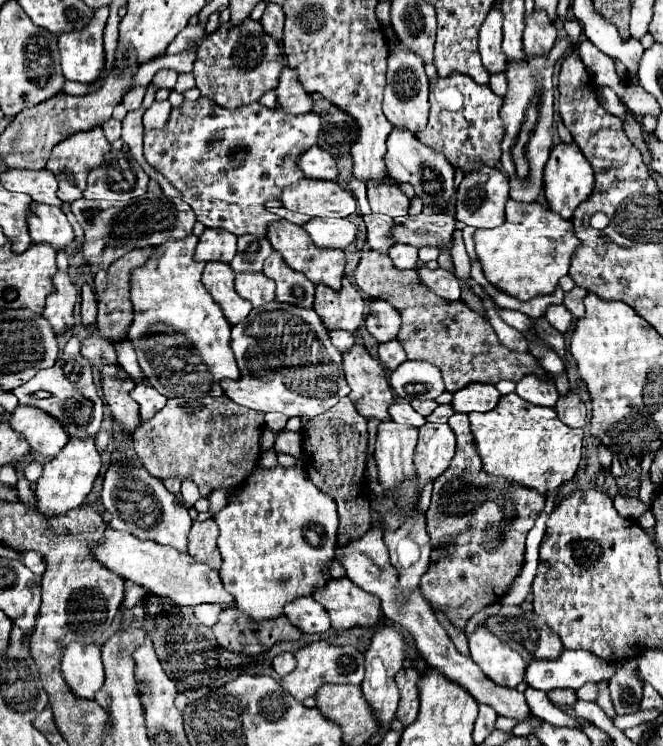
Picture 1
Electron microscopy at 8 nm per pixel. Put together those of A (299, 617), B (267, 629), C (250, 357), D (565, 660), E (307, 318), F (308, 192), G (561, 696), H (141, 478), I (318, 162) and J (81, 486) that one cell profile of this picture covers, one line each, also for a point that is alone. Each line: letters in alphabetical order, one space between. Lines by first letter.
A
B
C E
D
F
G
H
I
J

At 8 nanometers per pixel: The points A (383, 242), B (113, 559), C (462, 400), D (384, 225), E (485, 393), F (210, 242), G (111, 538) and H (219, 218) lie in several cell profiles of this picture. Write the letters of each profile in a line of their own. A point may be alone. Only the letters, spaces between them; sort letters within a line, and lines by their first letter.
A D
B G
C E
F
H

